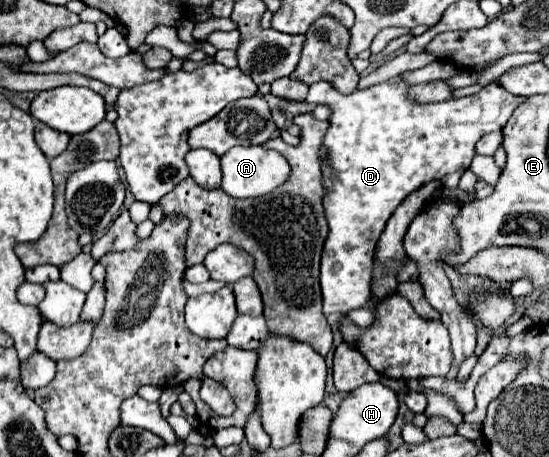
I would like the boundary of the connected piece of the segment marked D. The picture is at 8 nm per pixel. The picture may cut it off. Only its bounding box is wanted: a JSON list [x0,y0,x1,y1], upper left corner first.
[308,79,524,315]

